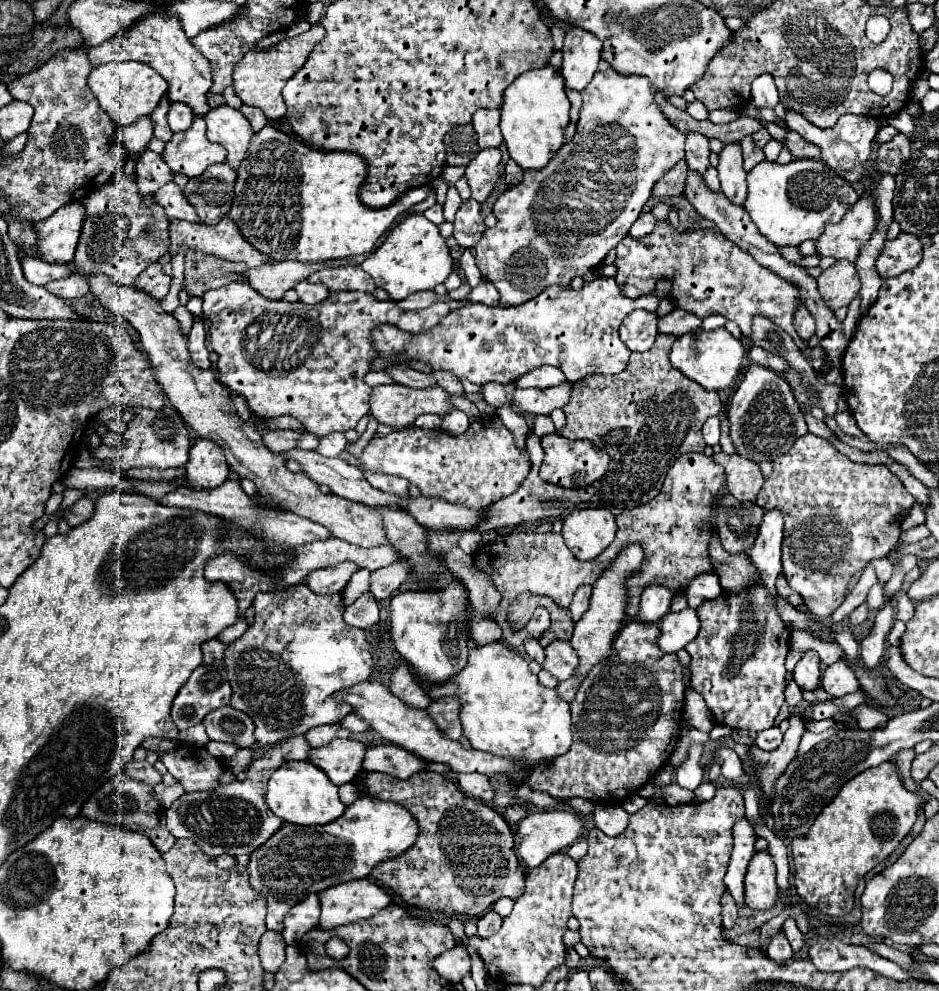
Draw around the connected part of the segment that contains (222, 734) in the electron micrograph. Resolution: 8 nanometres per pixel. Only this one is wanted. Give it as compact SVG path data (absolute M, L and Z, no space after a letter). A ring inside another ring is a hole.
M225 705L209 713L203 719L203 725L207 729L209 739L213 741L235 743L239 747L253 747L257 743L253 719L231 705Z

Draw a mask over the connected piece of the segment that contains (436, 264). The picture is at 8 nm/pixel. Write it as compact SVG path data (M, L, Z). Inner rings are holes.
M409 213L393 229L389 229L387 239L361 263L361 269L367 271L375 285L385 289L391 299L401 301L417 291L433 289L435 285L443 283L453 269L453 259L445 239L439 233L439 227L421 213Z

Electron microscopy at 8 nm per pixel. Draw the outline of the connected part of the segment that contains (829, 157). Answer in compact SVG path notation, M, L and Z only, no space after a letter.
M785 109L785 121L787 121L791 131L797 131L809 143L815 143L821 149L821 159L827 163L827 167L831 167L839 175L845 175L847 171L861 175L863 165L867 167L867 159L871 159L873 137L879 131L879 123L875 119L859 117L859 115L841 117L833 129L819 129L813 123L809 123L805 119L805 115L801 115L797 111L791 111L791 109Z

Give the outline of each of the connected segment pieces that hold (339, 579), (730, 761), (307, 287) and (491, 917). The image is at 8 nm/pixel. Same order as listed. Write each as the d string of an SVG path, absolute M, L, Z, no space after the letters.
M339 563L339 567L325 567L325 569L315 569L307 579L305 585L319 595L325 593L341 593L343 587L349 583L351 575L357 571L355 563Z
M721 749L719 757L723 759L723 777L727 781L739 781L743 777L743 767L741 767L741 759L731 751L731 749Z
M307 279L299 281L293 289L297 291L299 301L303 301L303 303L319 303L319 301L323 301L329 295L327 287L323 287L323 285L311 285Z
M487 911L483 917L477 919L477 935L479 937L489 937L501 927L501 915L497 911Z

